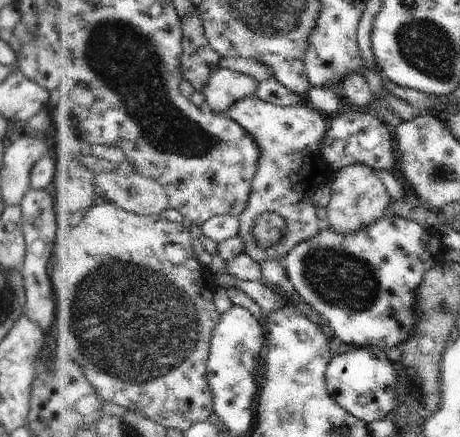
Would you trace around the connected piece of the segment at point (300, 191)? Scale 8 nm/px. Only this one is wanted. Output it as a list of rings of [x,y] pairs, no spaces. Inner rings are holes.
[[[256,96],[237,100],[235,104],[229,105],[227,116],[239,122],[251,136],[255,136],[261,148],[259,172],[253,180],[252,196],[247,211],[239,217],[241,230],[238,236],[245,240],[245,253],[259,264],[263,265],[270,255],[273,260],[282,262],[293,248],[309,238],[315,238],[321,232],[313,198],[317,190],[331,182],[335,175],[325,161],[322,151],[332,117],[313,109],[310,104],[281,106]],[[265,212],[277,212],[287,222],[287,234],[279,244],[271,246],[271,251],[261,248],[257,244],[257,238],[253,236],[255,218]]]

